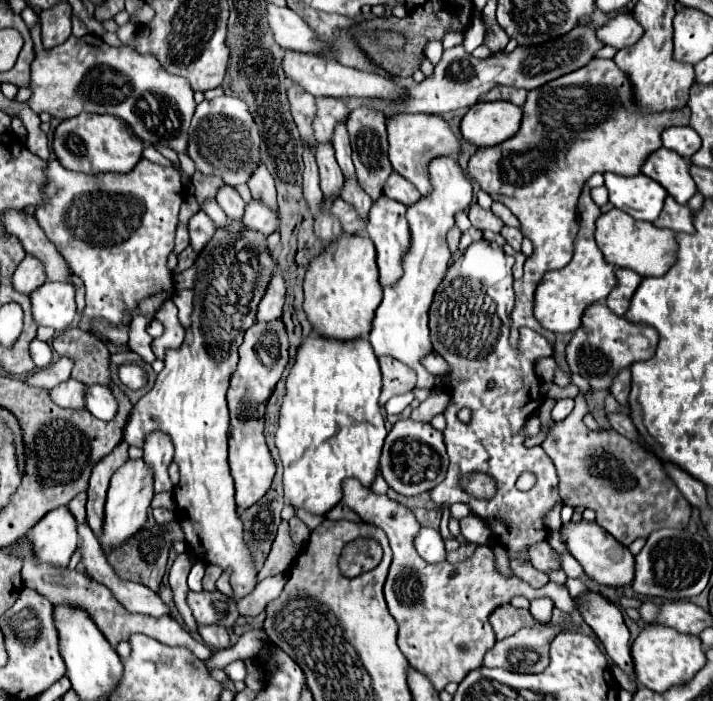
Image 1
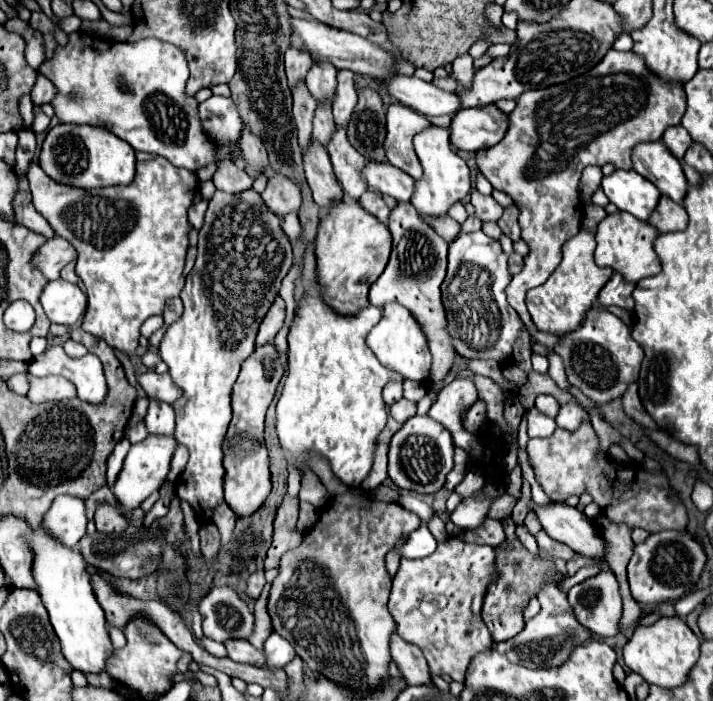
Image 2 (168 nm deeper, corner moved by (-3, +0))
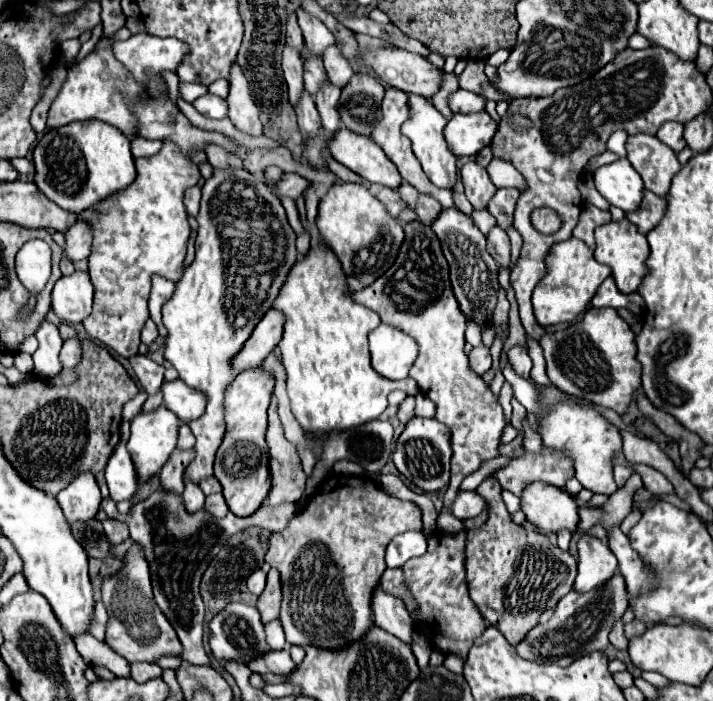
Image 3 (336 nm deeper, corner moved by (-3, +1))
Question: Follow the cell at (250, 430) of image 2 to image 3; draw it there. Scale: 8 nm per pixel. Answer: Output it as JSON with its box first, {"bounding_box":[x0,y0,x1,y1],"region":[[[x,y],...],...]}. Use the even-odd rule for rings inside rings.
{"bounding_box":[214,366,274,516],"region":[[[264,366],[240,372],[226,390],[226,436],[218,448],[214,476],[222,484],[222,494],[228,508],[236,516],[252,516],[266,500],[270,490],[268,444],[266,444],[266,410],[274,394],[274,380],[264,372]]]}

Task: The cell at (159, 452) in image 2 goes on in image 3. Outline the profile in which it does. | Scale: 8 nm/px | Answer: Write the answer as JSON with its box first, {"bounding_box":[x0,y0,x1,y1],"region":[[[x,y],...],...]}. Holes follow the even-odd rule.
{"bounding_box":[128,406,180,486],"region":[[[164,406],[156,408],[150,414],[140,412],[132,420],[132,434],[130,434],[130,440],[128,440],[128,452],[132,456],[132,462],[134,462],[134,468],[136,468],[136,474],[138,474],[138,486],[146,484],[150,478],[160,474],[160,468],[168,462],[170,454],[176,450],[178,428],[180,428],[178,416]]]}

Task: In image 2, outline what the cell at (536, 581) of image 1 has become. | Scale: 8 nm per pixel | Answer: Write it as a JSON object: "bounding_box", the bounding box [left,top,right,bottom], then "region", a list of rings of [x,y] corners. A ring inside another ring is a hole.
{"bounding_box":[496,585,592,669],"region":[[[554,585],[544,587],[538,593],[538,601],[542,605],[542,611],[534,619],[526,621],[526,627],[522,629],[520,635],[516,635],[514,639],[496,643],[496,649],[500,653],[504,653],[512,663],[526,665],[528,669],[560,667],[570,657],[574,647],[592,639],[592,633],[576,621],[576,615],[568,603],[568,595],[562,593],[558,587],[554,587]]]}

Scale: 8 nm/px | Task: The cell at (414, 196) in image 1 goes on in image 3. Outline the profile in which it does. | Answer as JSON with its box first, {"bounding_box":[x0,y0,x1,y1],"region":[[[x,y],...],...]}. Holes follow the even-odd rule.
{"bounding_box":[328,128,404,190],"region":[[[348,128],[336,132],[328,142],[328,150],[334,160],[362,176],[370,184],[382,184],[398,190],[404,182],[398,168],[388,160],[384,150],[366,136],[354,134]]]}

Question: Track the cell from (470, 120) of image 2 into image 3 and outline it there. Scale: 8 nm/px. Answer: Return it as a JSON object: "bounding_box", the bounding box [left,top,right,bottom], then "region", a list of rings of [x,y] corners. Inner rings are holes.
{"bounding_box":[444,110,496,156],"region":[[[486,110],[474,114],[470,112],[468,116],[454,114],[454,118],[444,128],[444,136],[448,148],[456,156],[476,156],[482,148],[490,146],[496,126],[496,120]]]}

